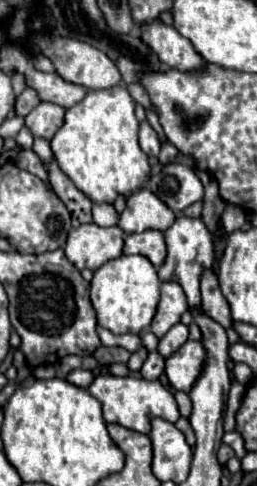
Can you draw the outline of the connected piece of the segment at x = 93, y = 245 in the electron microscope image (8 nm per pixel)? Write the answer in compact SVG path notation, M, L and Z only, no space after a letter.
M97 223L81 225L69 231L65 243L67 259L81 269L99 269L103 263L117 259L123 249L123 231L113 227L99 227Z

